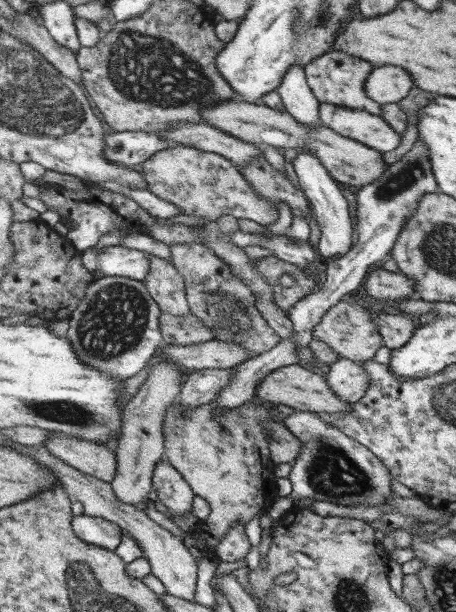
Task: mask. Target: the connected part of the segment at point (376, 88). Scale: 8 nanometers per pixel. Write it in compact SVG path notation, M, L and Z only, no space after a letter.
M384 66L367 78L367 94L380 104L399 103L412 90L412 78L400 66Z

